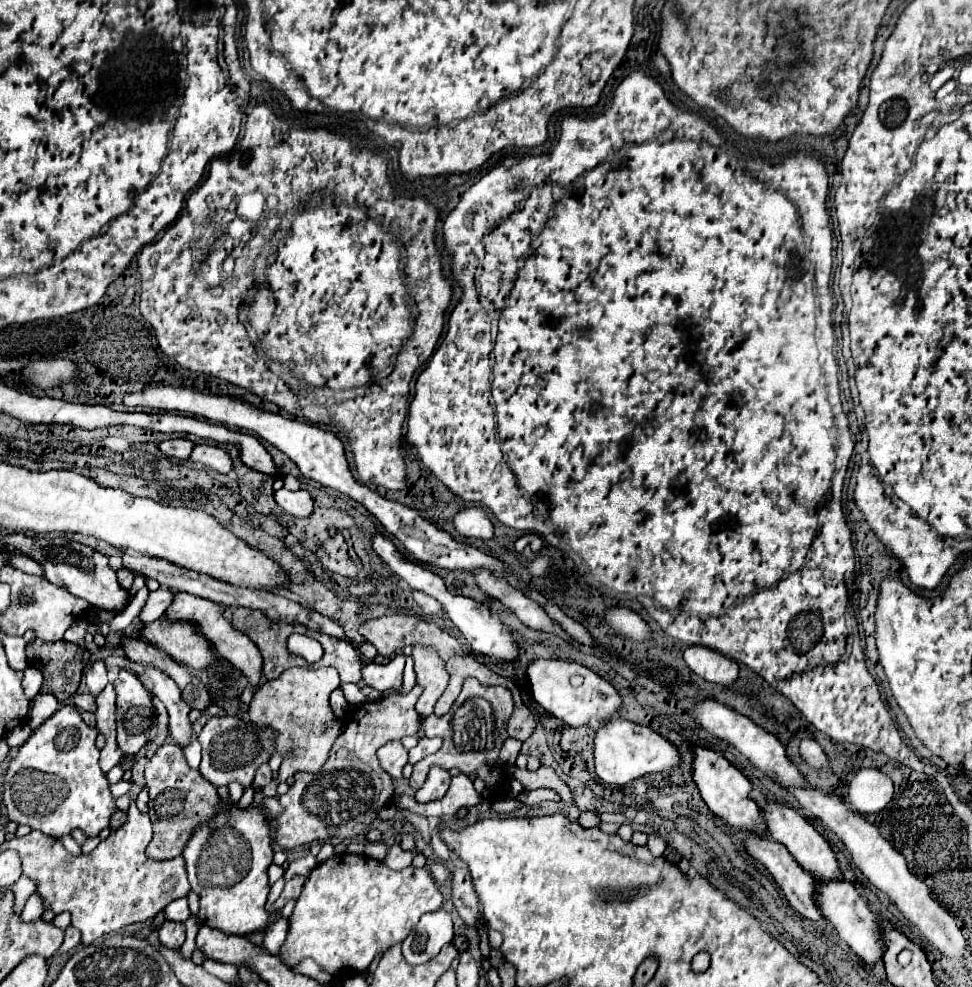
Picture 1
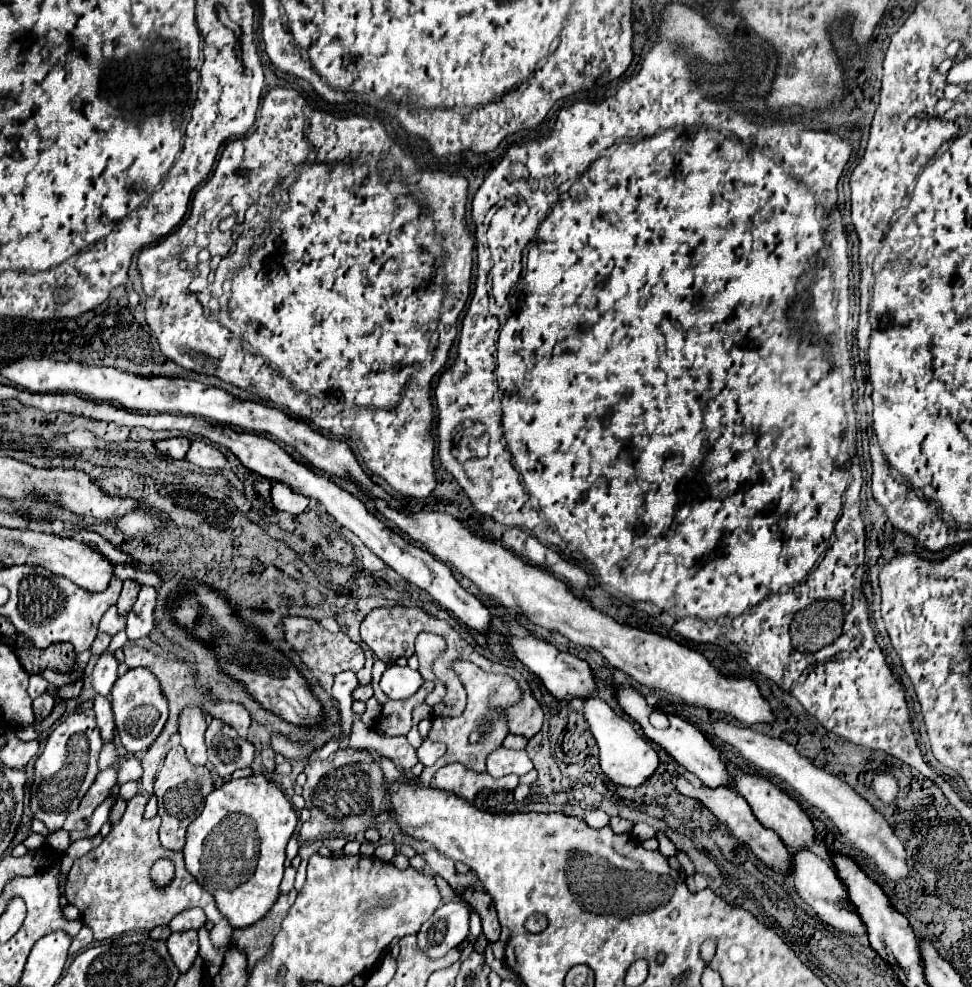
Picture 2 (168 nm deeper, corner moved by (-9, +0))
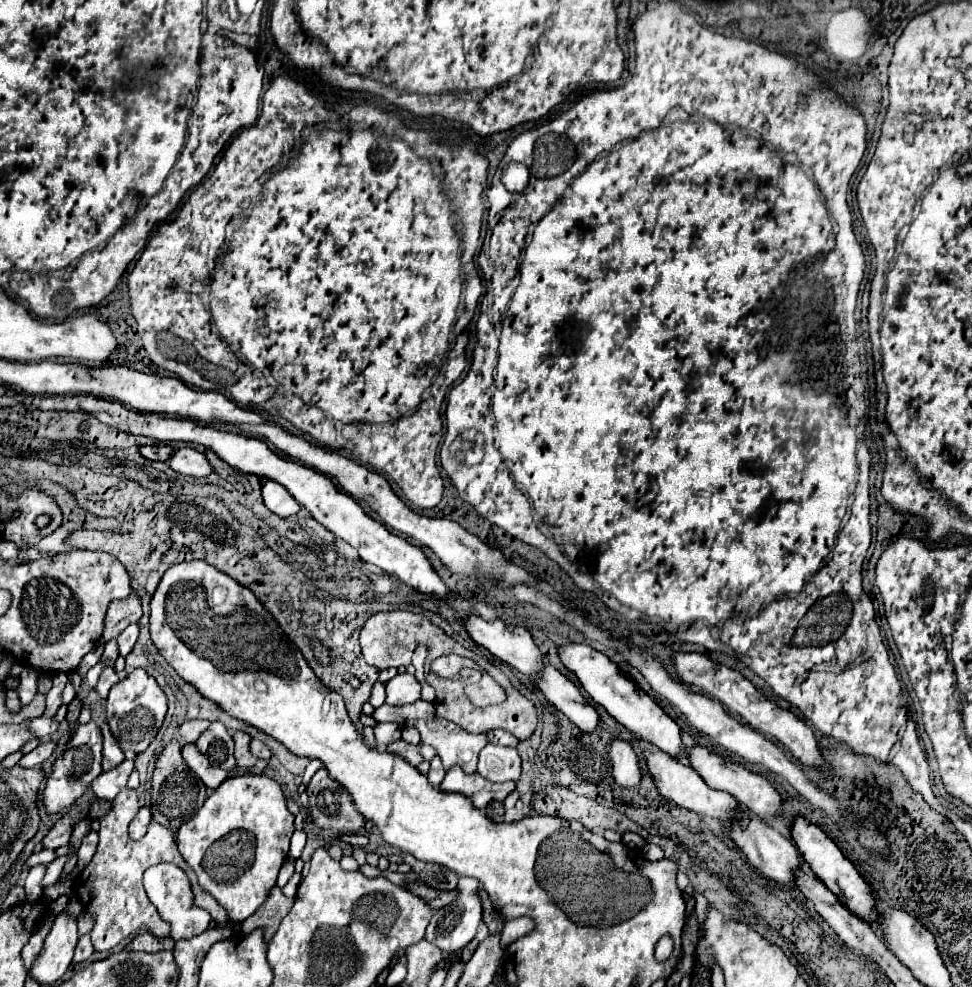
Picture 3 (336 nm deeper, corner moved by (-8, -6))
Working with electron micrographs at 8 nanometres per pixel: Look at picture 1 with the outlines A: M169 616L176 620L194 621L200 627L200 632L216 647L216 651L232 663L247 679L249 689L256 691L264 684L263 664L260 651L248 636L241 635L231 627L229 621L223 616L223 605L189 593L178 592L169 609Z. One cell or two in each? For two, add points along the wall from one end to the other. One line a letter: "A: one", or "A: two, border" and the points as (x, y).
A: one

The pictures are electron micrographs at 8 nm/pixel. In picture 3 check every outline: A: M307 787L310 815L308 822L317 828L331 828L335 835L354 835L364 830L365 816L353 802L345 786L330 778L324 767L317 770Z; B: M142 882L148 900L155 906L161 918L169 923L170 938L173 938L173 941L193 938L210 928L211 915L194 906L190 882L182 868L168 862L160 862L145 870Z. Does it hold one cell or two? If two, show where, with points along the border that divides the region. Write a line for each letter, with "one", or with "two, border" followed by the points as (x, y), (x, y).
A: one
B: one

